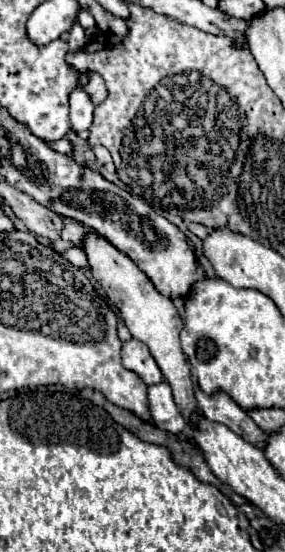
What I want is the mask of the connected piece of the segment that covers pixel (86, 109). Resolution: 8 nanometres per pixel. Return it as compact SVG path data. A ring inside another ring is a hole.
M84 70L84 72L80 72L78 88L74 88L74 92L69 96L69 117L70 122L72 122L72 128L76 132L84 132L92 124L94 104L90 100L90 94L84 90L86 80L90 80L90 72Z

